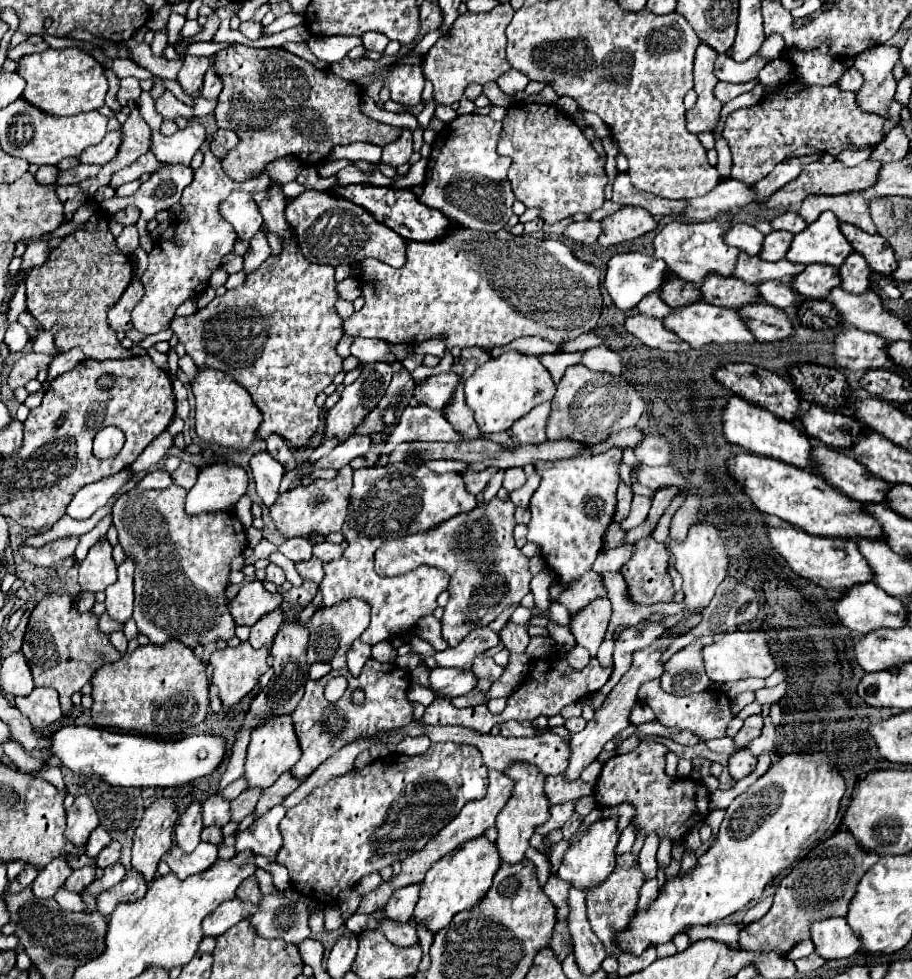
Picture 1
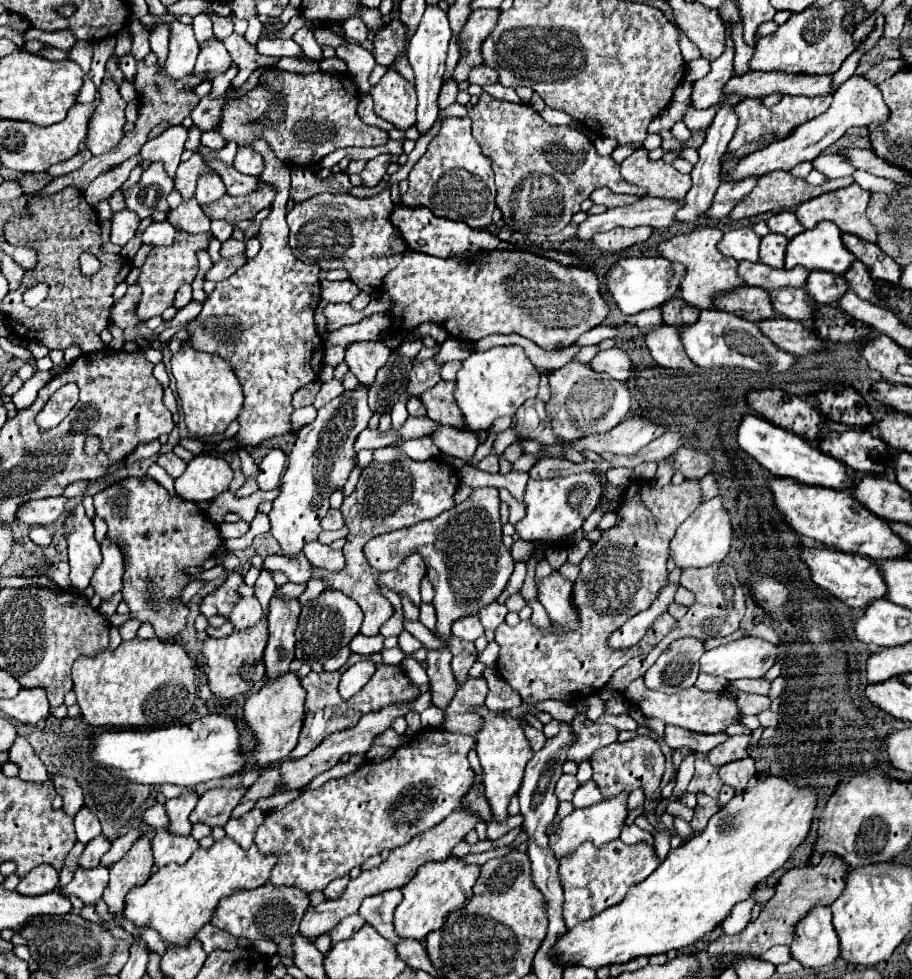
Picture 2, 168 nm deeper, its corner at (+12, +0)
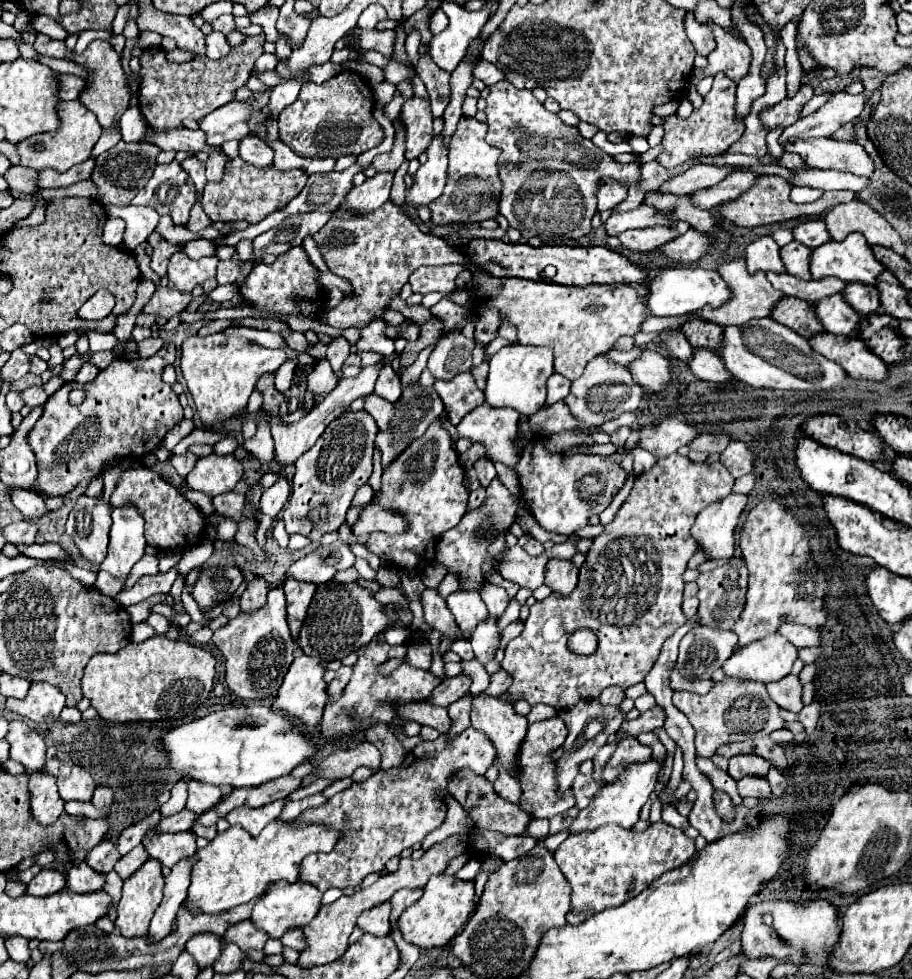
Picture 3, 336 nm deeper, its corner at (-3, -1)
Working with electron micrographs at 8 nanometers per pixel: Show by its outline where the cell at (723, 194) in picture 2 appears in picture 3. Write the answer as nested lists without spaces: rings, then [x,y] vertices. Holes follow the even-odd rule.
[[[688,229],[684,235],[676,237],[674,241],[666,243],[660,253],[676,263],[692,263],[696,259],[700,259],[706,251],[708,251],[710,239],[706,235],[700,235],[694,229]]]

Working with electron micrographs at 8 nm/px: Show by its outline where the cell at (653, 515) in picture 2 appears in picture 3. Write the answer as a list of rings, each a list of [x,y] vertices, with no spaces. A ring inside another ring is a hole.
[[[678,453],[656,457],[656,465],[650,471],[636,475],[634,487],[614,515],[612,523],[592,539],[586,561],[580,567],[576,591],[564,597],[550,593],[546,599],[536,601],[530,607],[530,617],[524,621],[522,635],[508,643],[502,667],[514,677],[514,683],[506,693],[502,693],[502,699],[506,701],[506,697],[510,697],[510,703],[524,699],[530,705],[544,703],[556,707],[558,711],[566,711],[580,699],[598,697],[606,687],[618,685],[628,689],[636,683],[642,683],[646,673],[652,669],[662,643],[686,623],[686,615],[682,613],[682,575],[686,571],[688,559],[700,549],[690,533],[692,523],[706,505],[730,495],[732,485],[734,479],[720,461],[692,463],[688,457]],[[578,627],[590,627],[600,639],[598,651],[590,657],[580,657],[568,651],[568,637]]]

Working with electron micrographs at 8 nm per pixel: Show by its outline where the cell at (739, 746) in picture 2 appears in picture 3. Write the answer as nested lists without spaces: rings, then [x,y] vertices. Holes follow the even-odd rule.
[[[736,755],[730,759],[728,765],[728,775],[732,779],[742,779],[746,775],[756,775],[756,777],[766,777],[770,769],[770,763],[764,761],[758,755]]]

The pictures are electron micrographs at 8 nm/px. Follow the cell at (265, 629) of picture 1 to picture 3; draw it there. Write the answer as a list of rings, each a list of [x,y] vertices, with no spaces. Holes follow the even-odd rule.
[[[254,575],[254,579],[248,581],[246,591],[240,595],[240,609],[242,611],[254,611],[266,603],[266,595],[270,591],[270,585],[264,581],[264,577]]]

